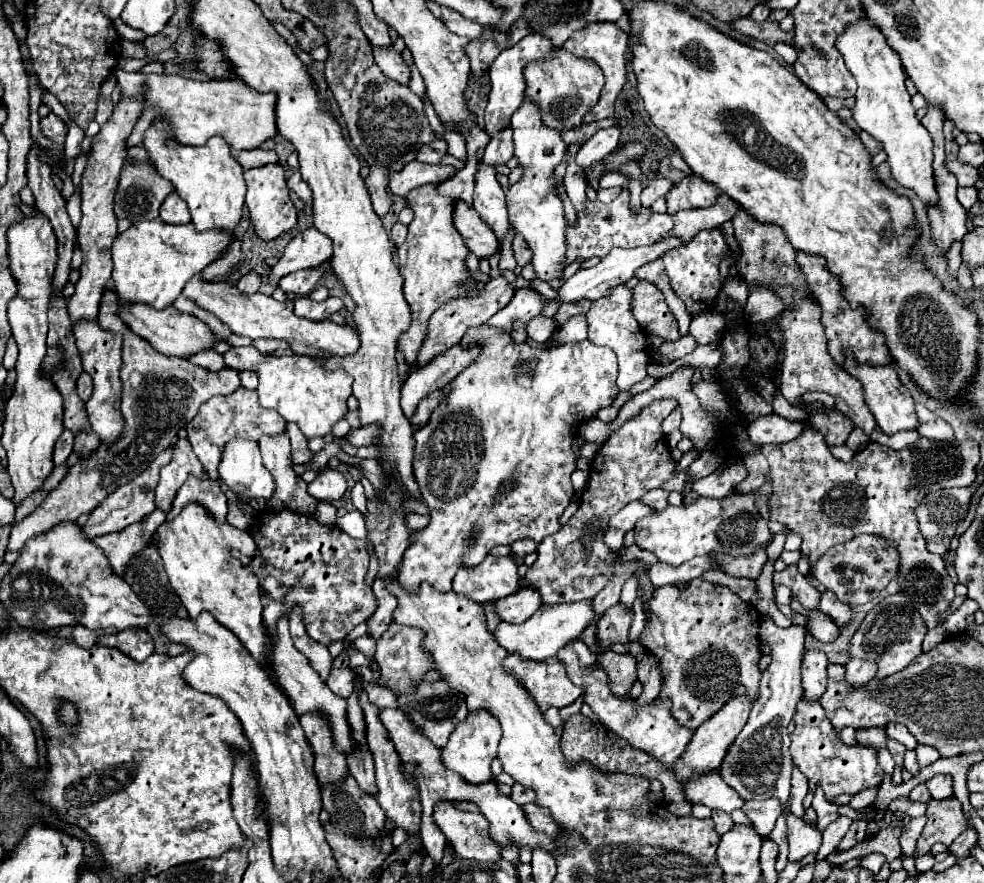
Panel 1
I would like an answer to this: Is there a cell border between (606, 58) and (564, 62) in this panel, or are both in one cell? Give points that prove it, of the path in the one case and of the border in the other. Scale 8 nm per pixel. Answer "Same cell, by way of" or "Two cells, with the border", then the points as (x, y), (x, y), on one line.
Two cells, with the border (564, 47), (571, 54), (576, 54), (596, 62), (604, 74), (604, 86), (601, 90), (599, 101), (584, 115), (583, 122)

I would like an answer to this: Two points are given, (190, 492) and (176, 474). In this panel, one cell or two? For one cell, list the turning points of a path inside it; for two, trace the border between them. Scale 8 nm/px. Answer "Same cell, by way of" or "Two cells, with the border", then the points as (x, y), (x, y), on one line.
Two cells, with the border (167, 513), (171, 511), (177, 492), (181, 489), (181, 486), (184, 486), (189, 476), (205, 477), (207, 475)

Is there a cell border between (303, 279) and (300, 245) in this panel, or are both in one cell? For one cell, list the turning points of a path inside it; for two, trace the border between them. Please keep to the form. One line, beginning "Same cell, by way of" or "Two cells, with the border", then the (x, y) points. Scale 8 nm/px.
Two cells, with the border (278, 287), (279, 280), (283, 276), (297, 270), (314, 268), (319, 264), (325, 263), (325, 260), (331, 259)

